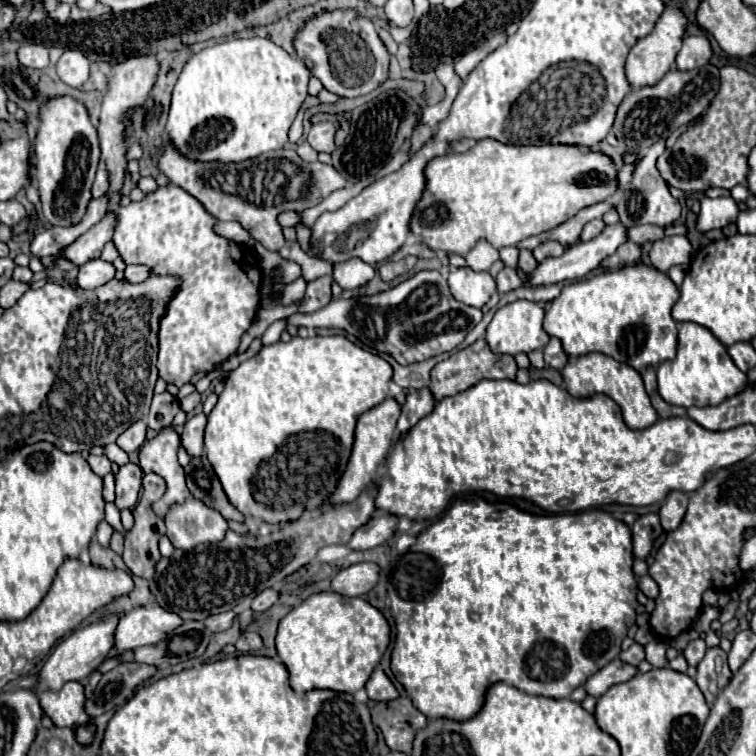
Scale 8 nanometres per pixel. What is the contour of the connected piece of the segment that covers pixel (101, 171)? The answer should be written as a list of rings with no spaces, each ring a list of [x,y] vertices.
[[[100,163],[98,171],[96,171],[96,181],[92,185],[92,197],[102,197],[110,187],[110,179],[108,179],[108,171],[104,169],[104,163]]]

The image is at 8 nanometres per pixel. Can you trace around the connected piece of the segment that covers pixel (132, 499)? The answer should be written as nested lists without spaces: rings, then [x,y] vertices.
[[[126,463],[120,467],[120,473],[116,477],[116,499],[114,505],[122,509],[132,509],[138,503],[138,493],[142,487],[142,469],[140,465]]]

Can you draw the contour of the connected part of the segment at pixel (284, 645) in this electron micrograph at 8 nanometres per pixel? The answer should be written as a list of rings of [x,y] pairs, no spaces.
[[[334,591],[314,593],[308,599],[304,599],[280,621],[278,637],[276,637],[278,655],[282,657],[282,663],[290,671],[290,687],[296,693],[306,693],[312,689],[356,693],[366,685],[368,677],[372,675],[374,667],[380,663],[388,645],[390,645],[390,625],[386,617],[362,597],[344,597]]]

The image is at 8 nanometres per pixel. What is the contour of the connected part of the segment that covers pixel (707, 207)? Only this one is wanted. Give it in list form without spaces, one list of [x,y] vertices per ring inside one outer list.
[[[702,197],[702,209],[698,215],[698,231],[710,231],[710,229],[722,229],[730,223],[736,223],[740,209],[738,203],[732,197]]]

